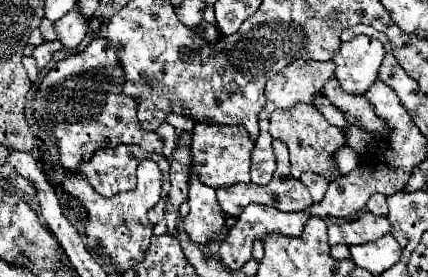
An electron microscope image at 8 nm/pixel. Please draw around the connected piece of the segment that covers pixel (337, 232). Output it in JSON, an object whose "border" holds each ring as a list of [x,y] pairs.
{"border":[[[370,211],[362,213],[358,219],[354,221],[346,221],[346,223],[328,223],[328,237],[330,237],[330,245],[360,245],[360,243],[368,243],[374,241],[382,235],[390,233],[390,223],[386,217],[378,217],[372,215]]]}

